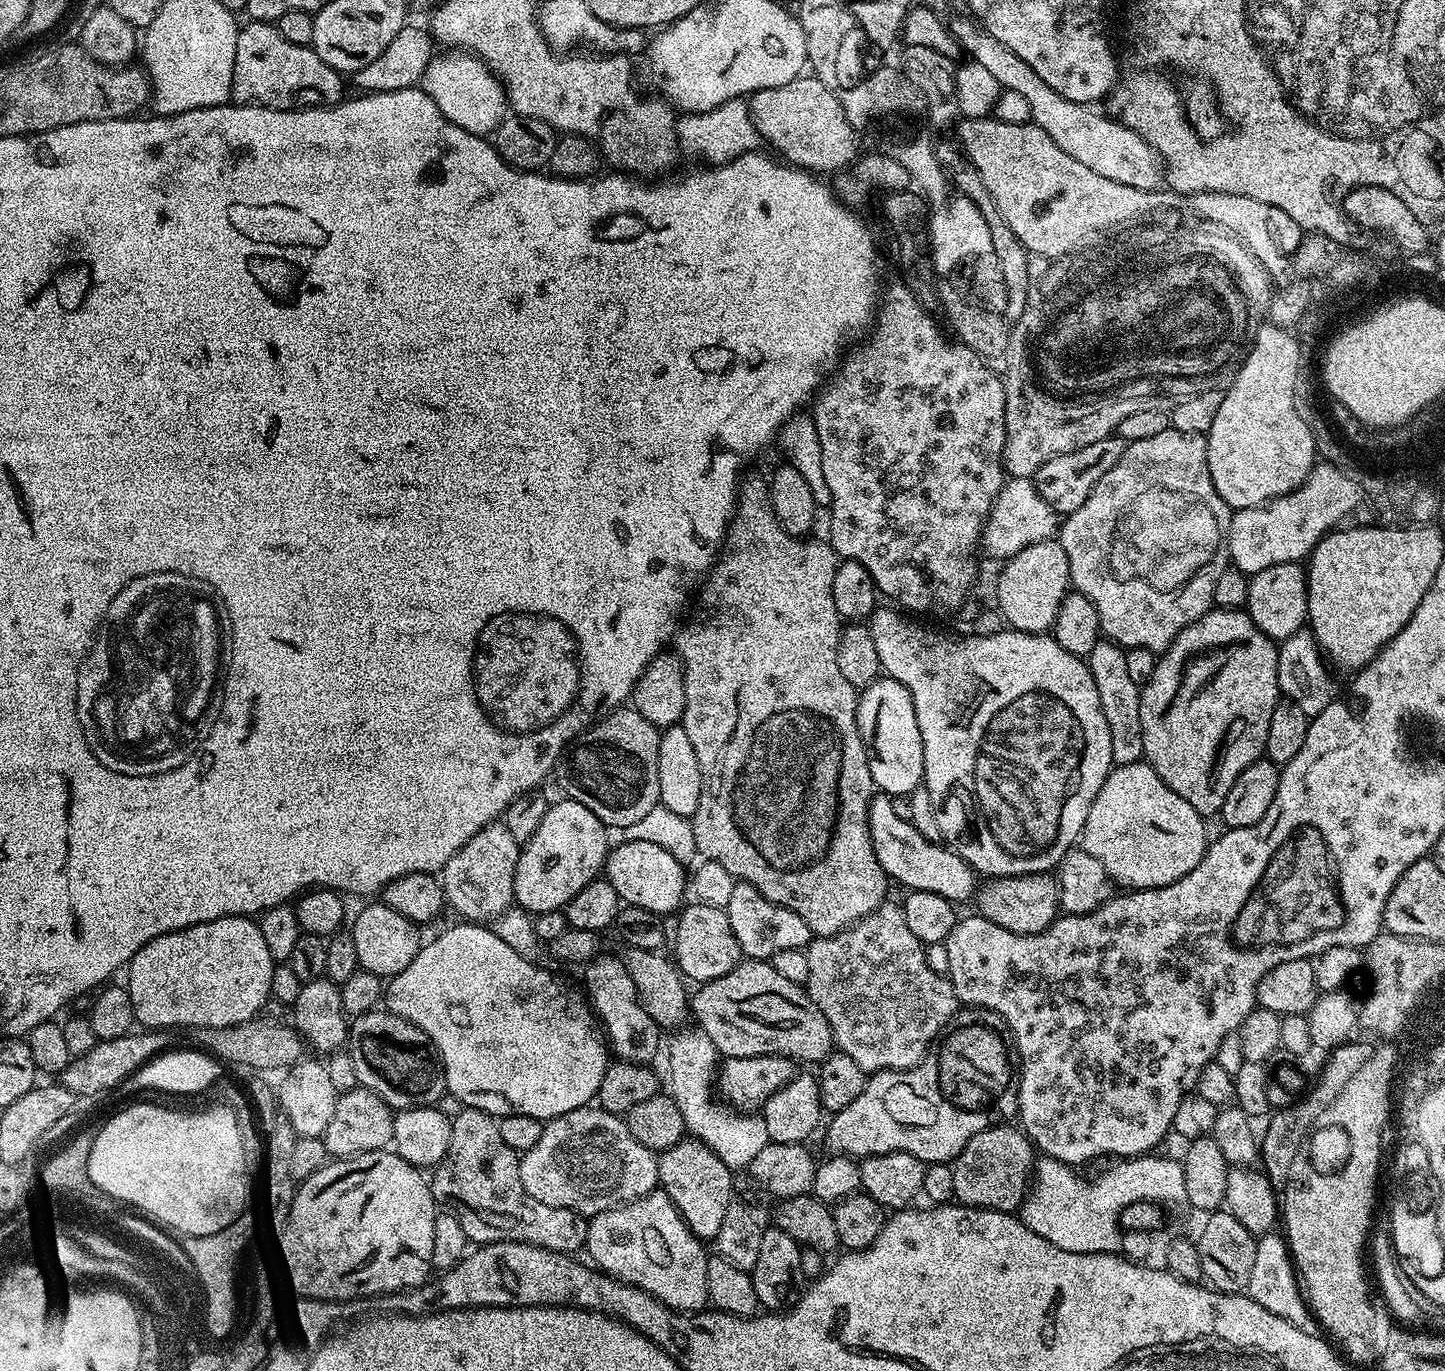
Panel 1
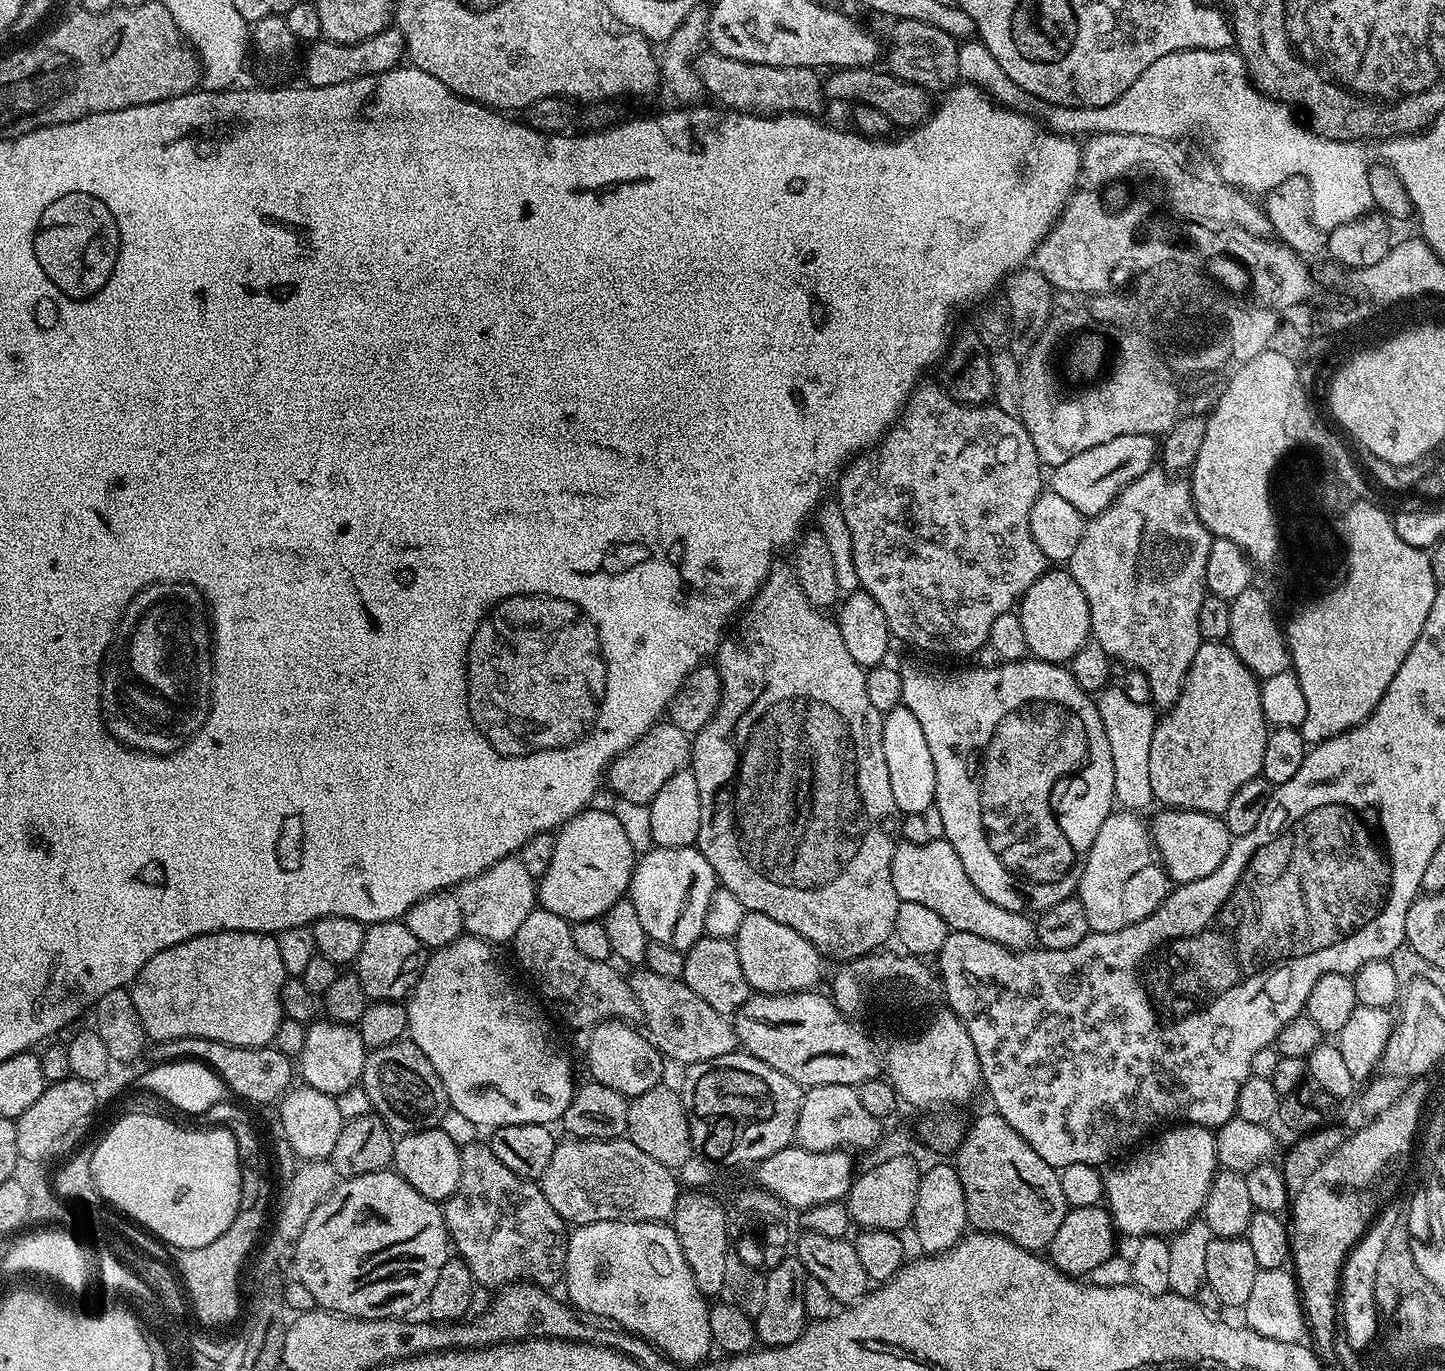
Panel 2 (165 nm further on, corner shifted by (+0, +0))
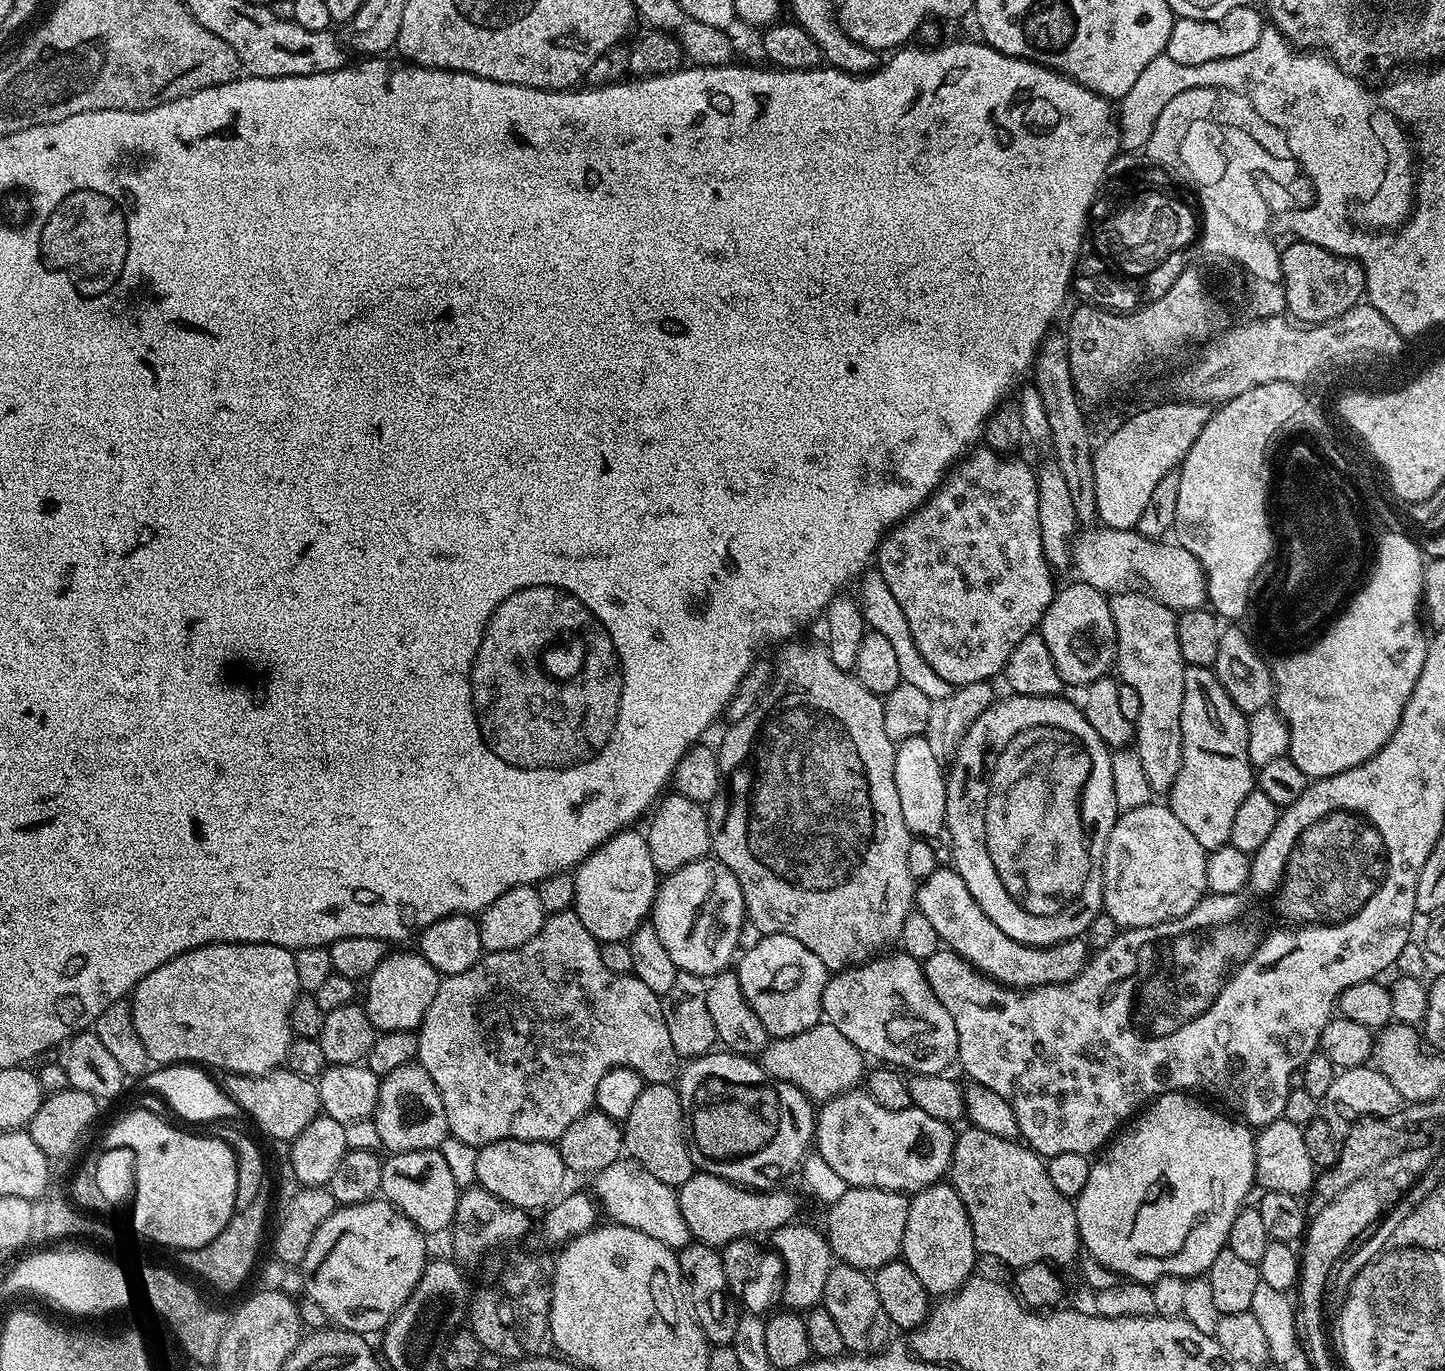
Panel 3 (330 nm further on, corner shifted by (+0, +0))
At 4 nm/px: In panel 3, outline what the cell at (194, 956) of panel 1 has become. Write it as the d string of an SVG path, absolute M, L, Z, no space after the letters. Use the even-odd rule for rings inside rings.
M207 944L201 948L191 948L189 952L178 954L173 960L167 960L162 966L158 966L158 970L146 974L146 978L138 981L135 988L132 989L130 1003L134 1014L134 1030L138 1030L138 1038L142 1038L142 1046L146 1046L146 1054L153 1065L207 1066L209 1069L221 1068L221 1073L224 1074L266 1076L284 1064L288 1048L293 1042L290 1006L294 1006L296 997L299 995L301 995L301 990L298 986L298 970L294 967L293 949L273 944Z

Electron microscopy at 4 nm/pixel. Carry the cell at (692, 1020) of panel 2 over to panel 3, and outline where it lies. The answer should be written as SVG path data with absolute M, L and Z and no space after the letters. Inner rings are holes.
M827 1022L816 1024L809 1032L769 1039L758 1057L758 1063L774 1078L778 1078L782 1082L790 1082L790 1086L798 1086L798 1090L802 1090L805 1096L813 1102L823 1102L843 1092L853 1091L859 1085L856 1083L859 1080L861 1083L865 1079L864 1062L866 1062L866 1056L860 1052L858 1046Z

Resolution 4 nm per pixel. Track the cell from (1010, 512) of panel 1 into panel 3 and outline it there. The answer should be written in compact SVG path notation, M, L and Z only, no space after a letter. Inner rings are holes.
M1088 526L1083 529L1072 541L1072 563L1071 567L1076 568L1076 572L1083 583L1094 586L1098 591L1105 594L1115 594L1131 589L1133 586L1143 586L1151 595L1155 596L1156 600L1162 602L1167 608L1171 608L1173 612L1179 614L1190 610L1191 608L1203 608L1205 607L1208 599L1208 583L1204 577L1204 567L1198 562L1198 558L1194 558L1194 554L1190 554L1190 550L1186 550L1178 542L1171 542L1172 544L1164 544L1168 542L1161 542L1160 540L1149 540L1148 537L1141 534L1141 532L1135 531L1131 528L1126 530L1114 530L1113 528L1106 528L1103 526Z

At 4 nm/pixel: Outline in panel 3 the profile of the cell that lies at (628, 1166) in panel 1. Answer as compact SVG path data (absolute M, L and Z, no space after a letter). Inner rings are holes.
M621 1158L615 1160L606 1170L595 1173L591 1191L594 1199L609 1221L621 1224L634 1230L642 1230L642 1234L650 1234L650 1238L658 1238L667 1248L679 1250L693 1243L694 1237L690 1226L686 1226L686 1218L682 1218L680 1198L677 1189L666 1182L658 1182L646 1166L637 1160Z

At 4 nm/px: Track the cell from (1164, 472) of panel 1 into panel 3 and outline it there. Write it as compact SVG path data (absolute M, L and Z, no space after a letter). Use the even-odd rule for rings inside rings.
M1125 590L1115 593L1111 597L1110 603L1112 621L1116 631L1114 668L1119 679L1134 688L1141 703L1141 713L1138 714L1134 723L1134 751L1142 762L1142 770L1146 773L1146 782L1150 782L1153 793L1164 794L1172 787L1182 762L1182 694L1184 693L1186 665L1182 658L1182 650L1178 650L1177 613L1144 590Z

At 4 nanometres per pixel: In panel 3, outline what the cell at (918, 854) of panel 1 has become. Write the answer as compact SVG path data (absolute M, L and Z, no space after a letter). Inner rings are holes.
M938 866L928 877L921 879L914 888L914 904L918 911L926 914L934 930L938 930L941 945L957 952L983 976L989 976L1008 988L1037 988L1070 982L1088 962L1090 947L1084 938L1063 940L1048 948L1035 948L1014 942L1010 934L1002 934L1002 930L986 918L986 910L974 902L970 890L966 890L966 882L962 882L955 867Z

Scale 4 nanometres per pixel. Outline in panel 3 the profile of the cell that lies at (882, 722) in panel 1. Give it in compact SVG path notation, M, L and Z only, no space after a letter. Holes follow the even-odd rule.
M923 735L899 741L894 758L894 786L898 786L898 802L902 802L902 818L916 838L936 838L946 828L946 772L928 739Z

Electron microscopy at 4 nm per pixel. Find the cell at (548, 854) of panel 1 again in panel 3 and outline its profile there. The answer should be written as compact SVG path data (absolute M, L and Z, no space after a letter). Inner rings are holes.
M625 830L614 834L604 844L599 844L590 855L574 869L574 911L576 917L590 930L597 942L628 941L640 924L649 919L658 887L658 873L654 858L650 858L648 837L643 831Z

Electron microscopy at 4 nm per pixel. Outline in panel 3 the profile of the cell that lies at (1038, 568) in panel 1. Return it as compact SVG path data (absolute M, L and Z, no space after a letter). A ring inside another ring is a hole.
M1083 582L1068 584L1059 589L1050 602L1039 634L1054 658L1061 681L1065 685L1083 686L1109 675L1116 662L1116 631L1112 621L1109 597L1094 586Z

